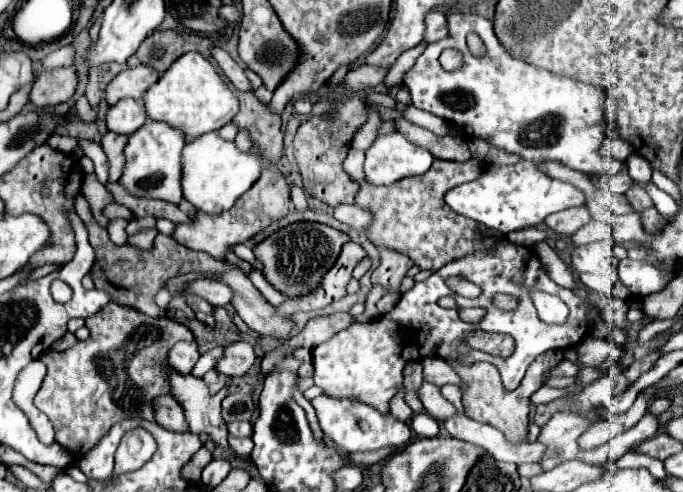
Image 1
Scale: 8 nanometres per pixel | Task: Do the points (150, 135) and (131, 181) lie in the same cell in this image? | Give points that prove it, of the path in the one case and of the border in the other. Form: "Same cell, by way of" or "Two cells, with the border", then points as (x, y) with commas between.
Same cell, by way of (148, 159)

